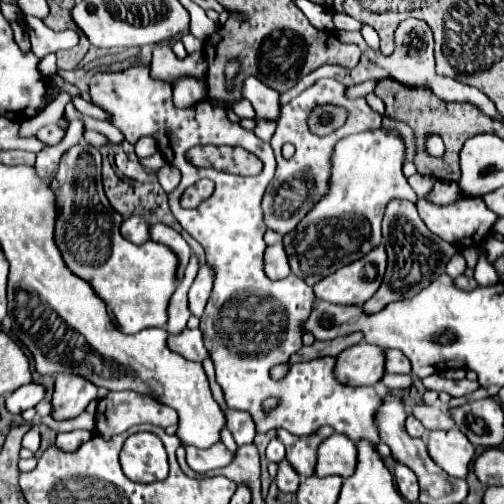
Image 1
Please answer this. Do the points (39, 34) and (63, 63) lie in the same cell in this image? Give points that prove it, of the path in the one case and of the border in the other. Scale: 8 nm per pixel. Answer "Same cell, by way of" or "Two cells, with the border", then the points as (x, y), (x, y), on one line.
Two cells, with the border (56, 53), (61, 50), (68, 50), (72, 47), (75, 47), (79, 43), (79, 38), (81, 35)

